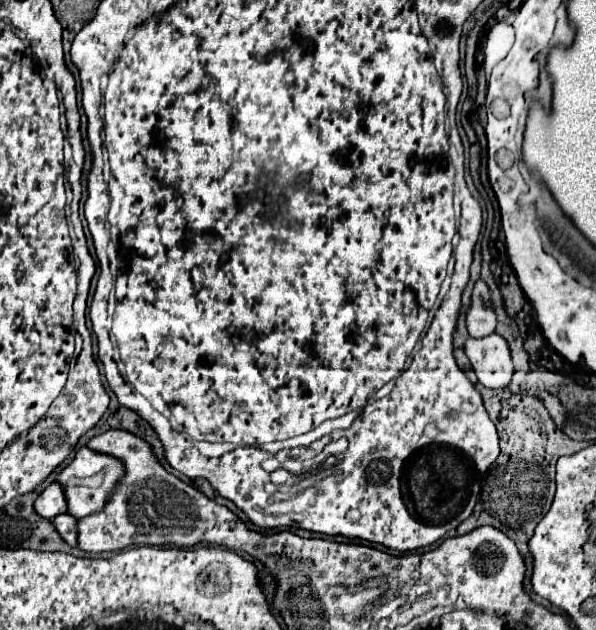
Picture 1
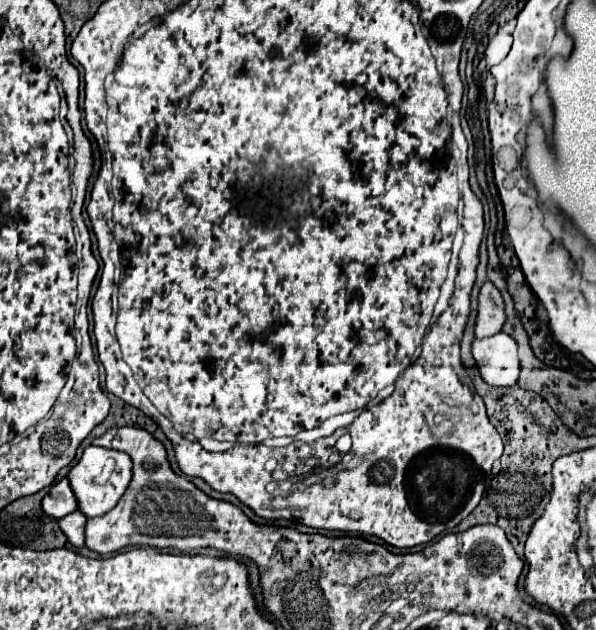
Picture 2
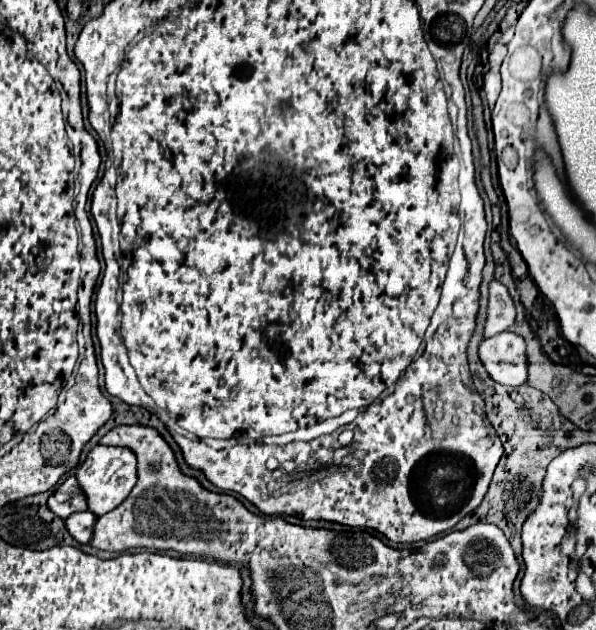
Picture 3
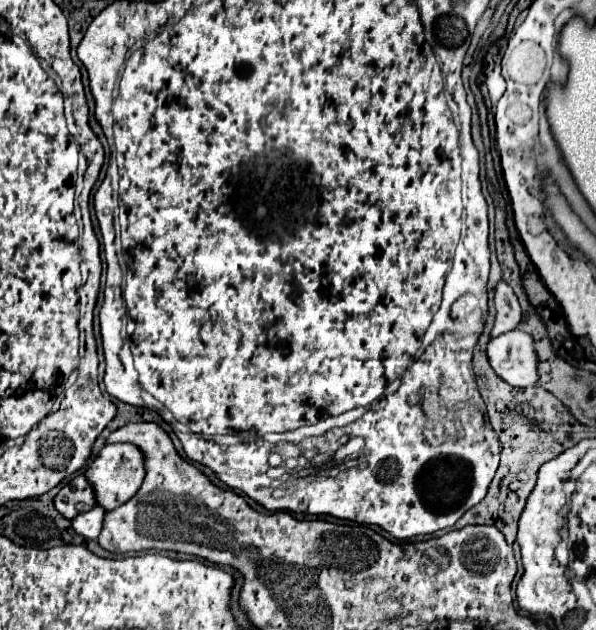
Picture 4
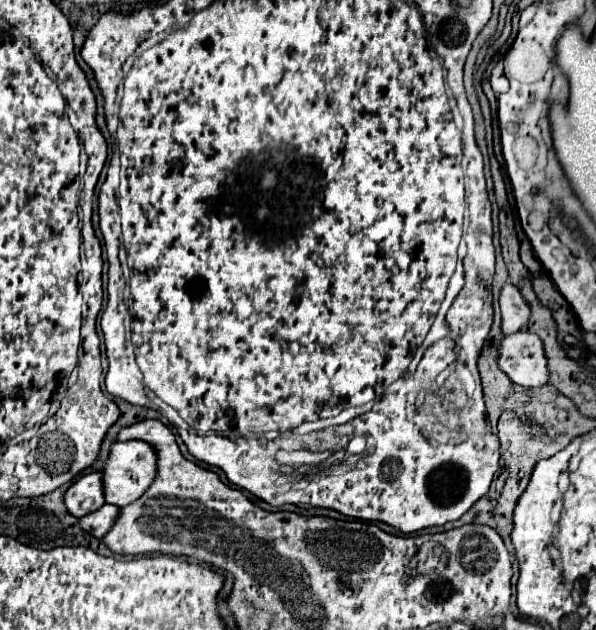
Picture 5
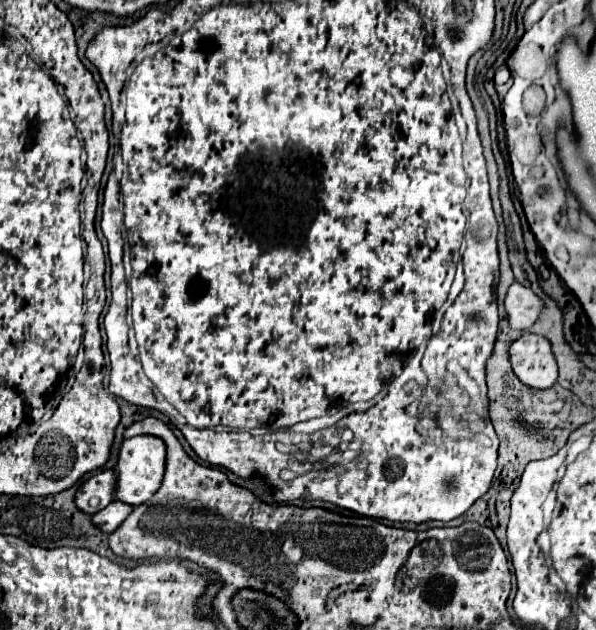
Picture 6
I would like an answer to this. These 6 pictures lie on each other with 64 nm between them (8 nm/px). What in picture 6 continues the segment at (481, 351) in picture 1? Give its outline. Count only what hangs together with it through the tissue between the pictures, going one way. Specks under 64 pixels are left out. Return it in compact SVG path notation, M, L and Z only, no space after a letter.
M522 334L510 348L514 374L532 388L550 388L558 378L558 364L548 338Z

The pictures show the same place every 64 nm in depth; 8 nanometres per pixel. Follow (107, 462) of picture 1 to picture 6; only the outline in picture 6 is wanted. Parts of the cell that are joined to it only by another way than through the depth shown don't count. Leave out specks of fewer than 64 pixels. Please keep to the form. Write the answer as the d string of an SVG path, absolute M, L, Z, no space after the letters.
M136 436L136 438L126 438L122 442L120 448L120 456L118 456L118 464L114 466L118 480L120 480L120 488L118 488L118 500L126 502L126 504L144 504L146 500L150 500L156 490L160 488L162 480L164 480L164 470L166 470L166 444L164 440L160 440L158 436Z

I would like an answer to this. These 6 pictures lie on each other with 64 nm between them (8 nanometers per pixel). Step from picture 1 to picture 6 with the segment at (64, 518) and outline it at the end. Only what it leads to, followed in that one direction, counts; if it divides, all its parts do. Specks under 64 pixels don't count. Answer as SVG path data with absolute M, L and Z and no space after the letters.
M116 500L116 502L108 504L104 510L100 510L98 514L94 514L92 522L96 522L106 532L114 532L124 522L124 518L128 518L128 514L132 510L134 510L132 504L124 504L120 500Z

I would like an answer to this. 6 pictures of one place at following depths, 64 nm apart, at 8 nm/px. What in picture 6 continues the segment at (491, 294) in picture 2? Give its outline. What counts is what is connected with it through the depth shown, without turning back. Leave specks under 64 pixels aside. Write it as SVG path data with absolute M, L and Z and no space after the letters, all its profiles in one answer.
M514 282L506 294L506 312L514 330L528 330L544 312L544 300L530 288Z

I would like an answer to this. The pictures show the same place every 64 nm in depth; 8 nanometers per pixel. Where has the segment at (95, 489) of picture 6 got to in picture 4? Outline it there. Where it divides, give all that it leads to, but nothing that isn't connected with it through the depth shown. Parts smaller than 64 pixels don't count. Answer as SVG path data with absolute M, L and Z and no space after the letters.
M74 476L56 496L54 500L58 512L62 512L66 518L74 518L80 512L88 512L96 506L96 492L92 484L86 480L86 476Z

